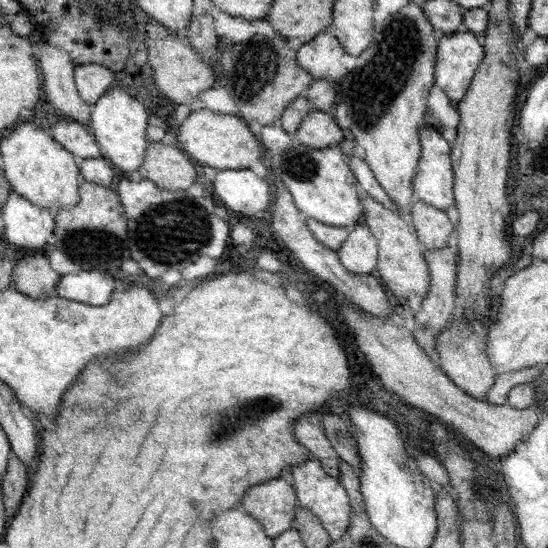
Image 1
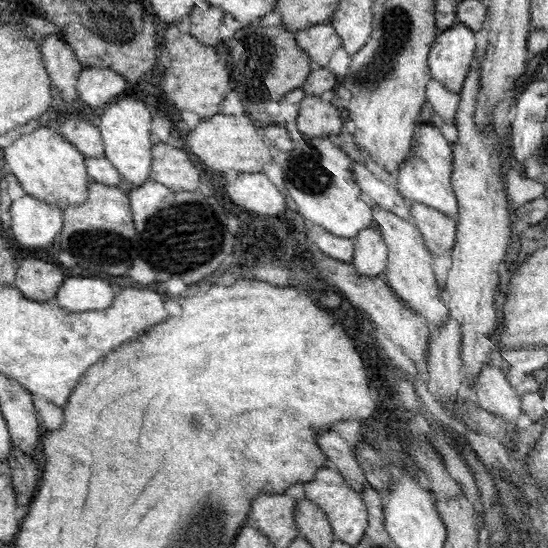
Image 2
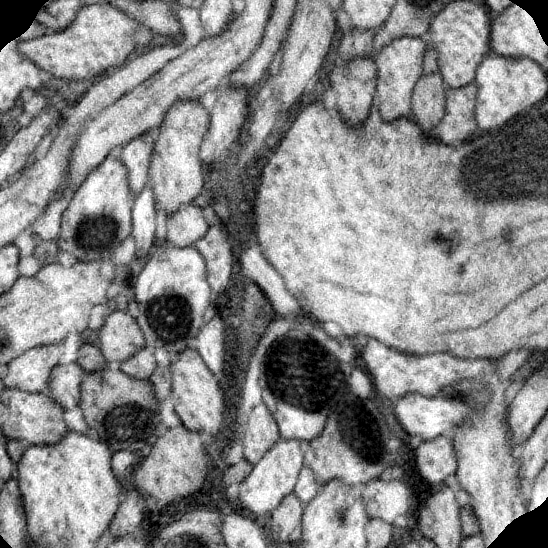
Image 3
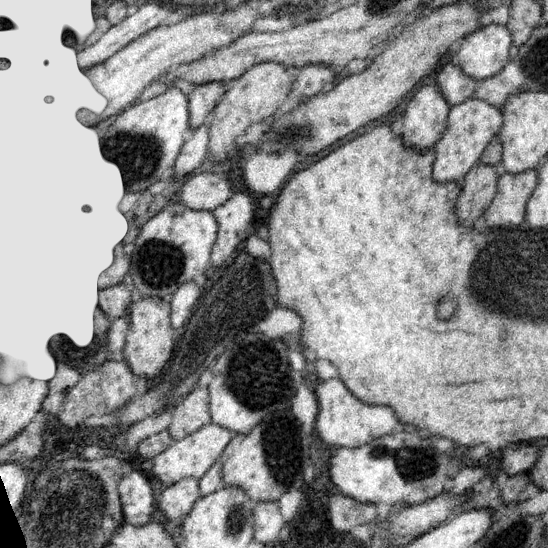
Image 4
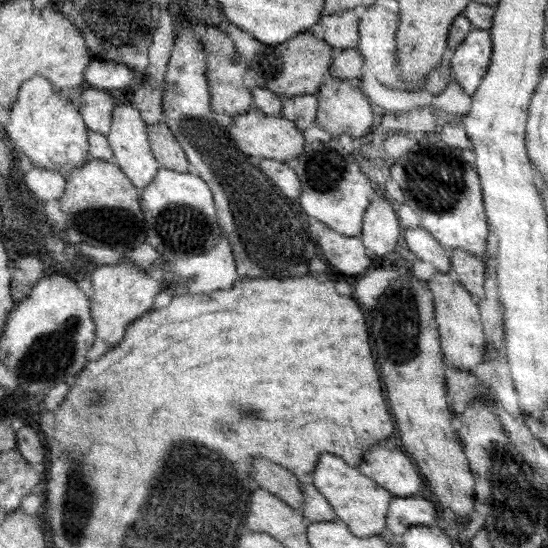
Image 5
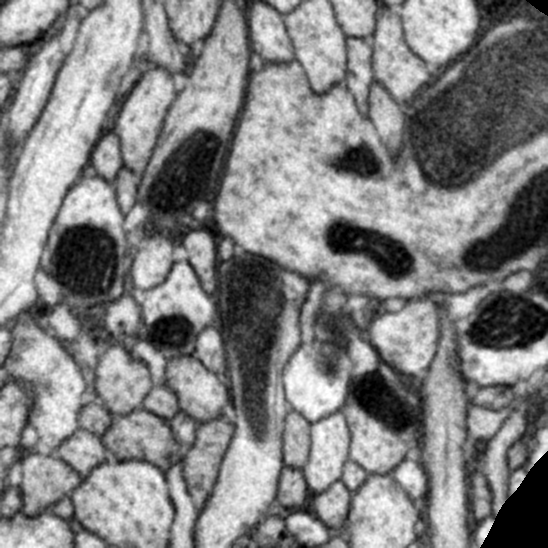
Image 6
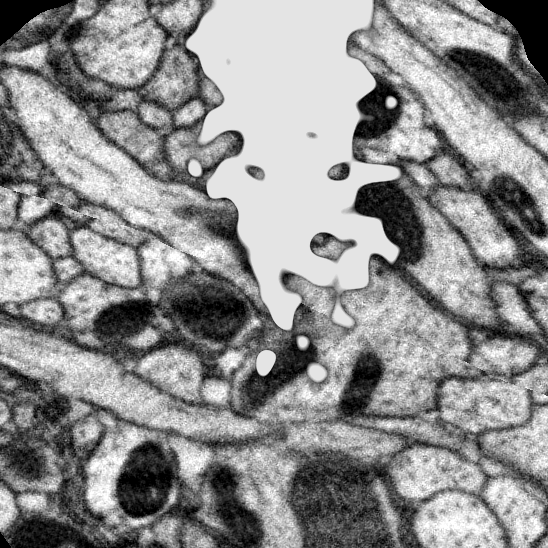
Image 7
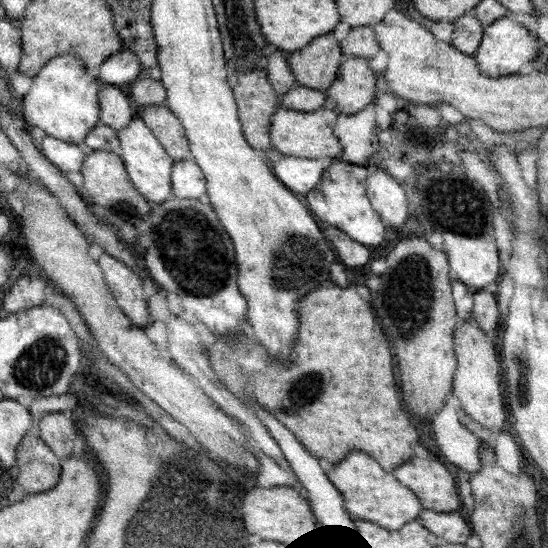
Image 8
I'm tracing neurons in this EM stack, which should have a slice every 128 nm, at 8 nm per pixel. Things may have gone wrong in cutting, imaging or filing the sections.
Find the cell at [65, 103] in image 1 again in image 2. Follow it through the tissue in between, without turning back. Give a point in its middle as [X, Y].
[63, 66]

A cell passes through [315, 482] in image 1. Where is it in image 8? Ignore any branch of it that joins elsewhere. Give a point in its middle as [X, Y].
[374, 494]

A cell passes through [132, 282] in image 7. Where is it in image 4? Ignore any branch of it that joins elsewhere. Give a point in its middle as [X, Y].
[192, 455]

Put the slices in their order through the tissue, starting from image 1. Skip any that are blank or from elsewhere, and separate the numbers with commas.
1, 2, 3, 4, 5, 6, 7, 8

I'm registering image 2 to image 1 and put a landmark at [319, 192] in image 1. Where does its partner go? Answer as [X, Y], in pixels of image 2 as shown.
[325, 199]

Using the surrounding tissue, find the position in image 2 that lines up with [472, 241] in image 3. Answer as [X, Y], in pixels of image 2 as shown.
[173, 451]

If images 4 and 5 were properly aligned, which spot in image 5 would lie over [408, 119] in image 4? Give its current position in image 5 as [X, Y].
[381, 449]

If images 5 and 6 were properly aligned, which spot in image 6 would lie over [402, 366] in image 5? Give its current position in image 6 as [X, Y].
[213, 129]

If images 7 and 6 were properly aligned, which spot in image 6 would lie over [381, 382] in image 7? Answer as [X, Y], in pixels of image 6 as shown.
[332, 143]

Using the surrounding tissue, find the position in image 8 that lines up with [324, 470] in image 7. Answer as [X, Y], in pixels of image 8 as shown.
[196, 455]

